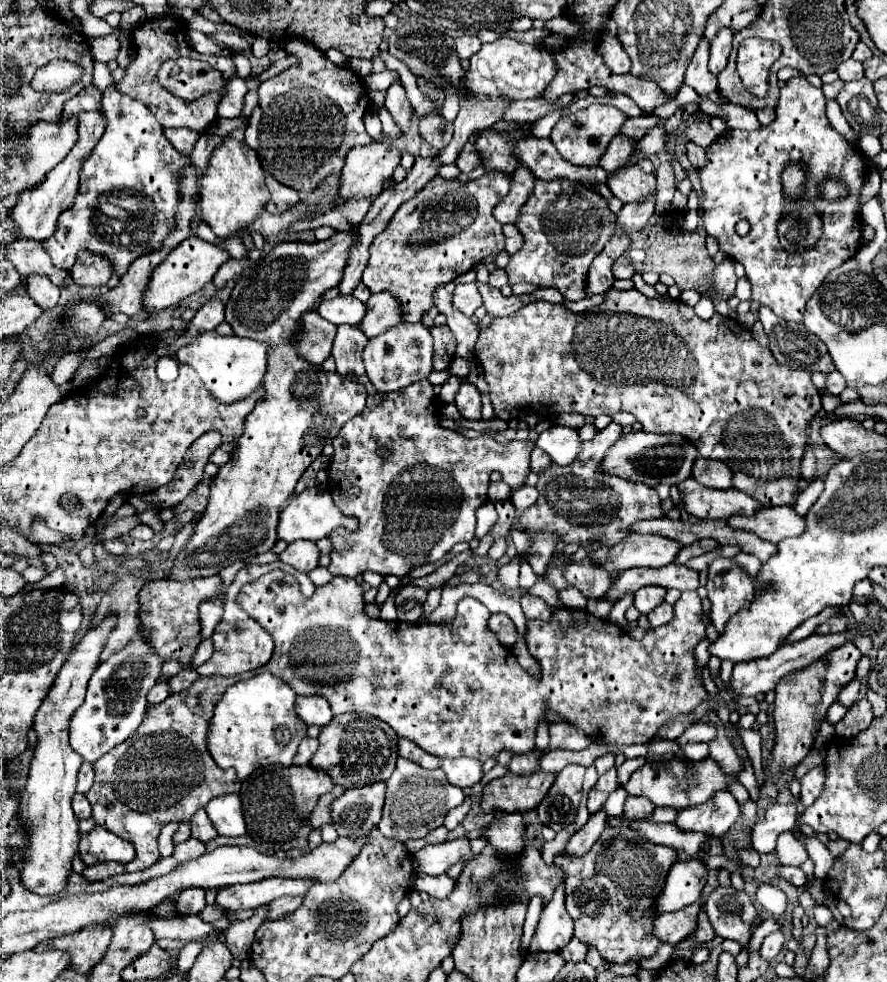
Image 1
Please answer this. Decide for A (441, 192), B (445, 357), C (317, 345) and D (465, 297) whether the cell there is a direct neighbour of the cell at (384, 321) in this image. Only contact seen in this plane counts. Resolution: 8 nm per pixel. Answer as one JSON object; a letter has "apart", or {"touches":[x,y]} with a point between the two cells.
{"A":{"touches":[396,300]},"B":"apart","C":"apart","D":"apart"}

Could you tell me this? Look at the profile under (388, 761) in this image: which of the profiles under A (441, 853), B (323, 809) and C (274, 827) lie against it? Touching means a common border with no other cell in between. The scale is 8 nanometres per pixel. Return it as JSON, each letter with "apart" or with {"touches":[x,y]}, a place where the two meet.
{"A":"apart","B":{"touches":[339,786]},"C":{"touches":[323,771]}}

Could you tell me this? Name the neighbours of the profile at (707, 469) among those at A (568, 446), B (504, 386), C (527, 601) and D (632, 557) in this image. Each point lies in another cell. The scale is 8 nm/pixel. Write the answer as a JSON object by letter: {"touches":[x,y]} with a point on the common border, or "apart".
{"A":"apart","B":{"touches":[723,461]},"C":"apart","D":"apart"}

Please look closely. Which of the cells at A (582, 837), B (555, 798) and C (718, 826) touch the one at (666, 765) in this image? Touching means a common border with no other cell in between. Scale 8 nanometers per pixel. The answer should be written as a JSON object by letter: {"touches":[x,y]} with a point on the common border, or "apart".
{"A":"apart","B":"apart","C":{"touches":[703,802]}}

